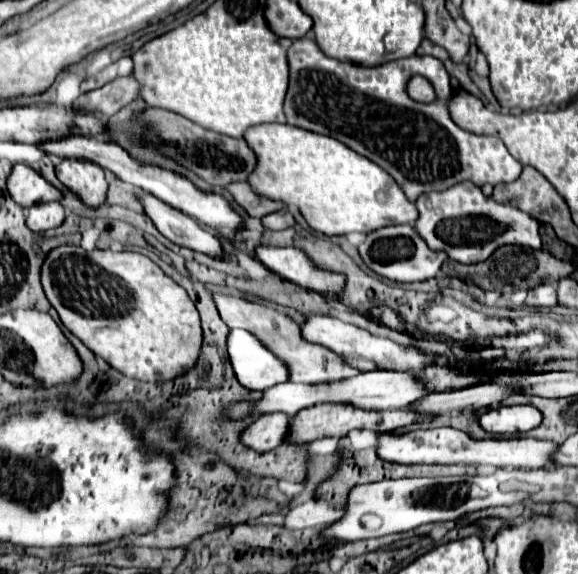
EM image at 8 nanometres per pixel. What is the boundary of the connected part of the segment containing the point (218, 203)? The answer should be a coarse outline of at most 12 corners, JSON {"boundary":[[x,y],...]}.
{"boundary":[[92,137],[38,145],[58,157],[90,159],[180,209],[224,239],[244,219],[218,193],[182,173],[142,163]]}

